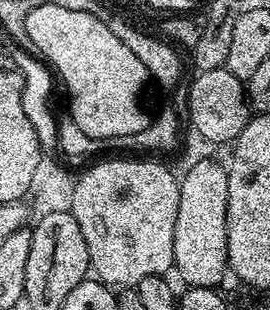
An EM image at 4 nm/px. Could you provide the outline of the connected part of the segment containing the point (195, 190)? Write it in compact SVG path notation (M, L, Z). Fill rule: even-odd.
M207 158L197 161L179 182L180 200L179 211L175 222L175 252L173 263L176 273L186 281L185 284L195 287L218 287L219 283L228 273L227 252L227 188L229 187L228 169L213 160Z

